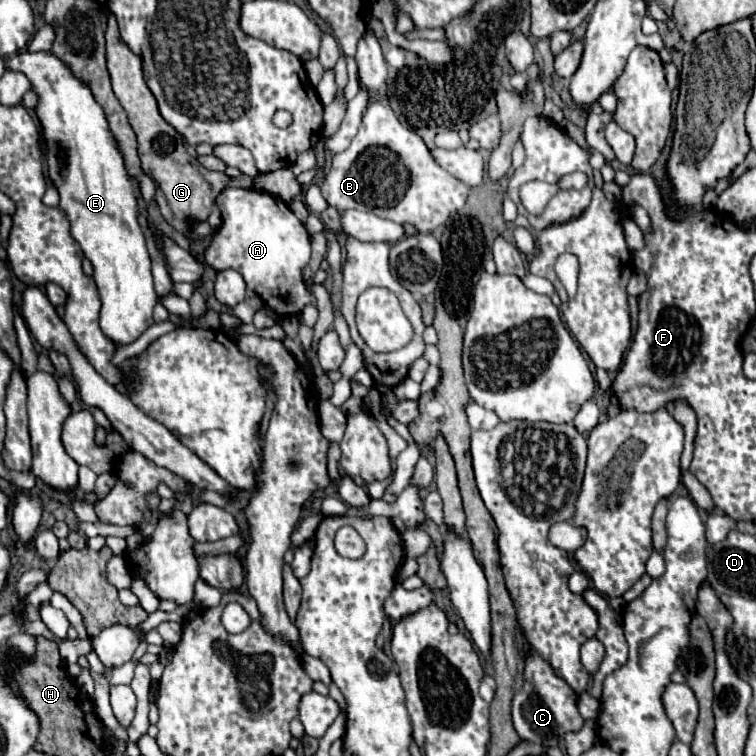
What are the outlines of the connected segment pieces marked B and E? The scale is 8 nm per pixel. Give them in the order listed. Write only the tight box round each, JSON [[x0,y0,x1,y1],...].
[[321,102,469,232],[5,52,157,346]]

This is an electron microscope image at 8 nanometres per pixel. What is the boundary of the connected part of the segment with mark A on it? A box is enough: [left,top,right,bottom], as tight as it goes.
[205,188,315,316]

